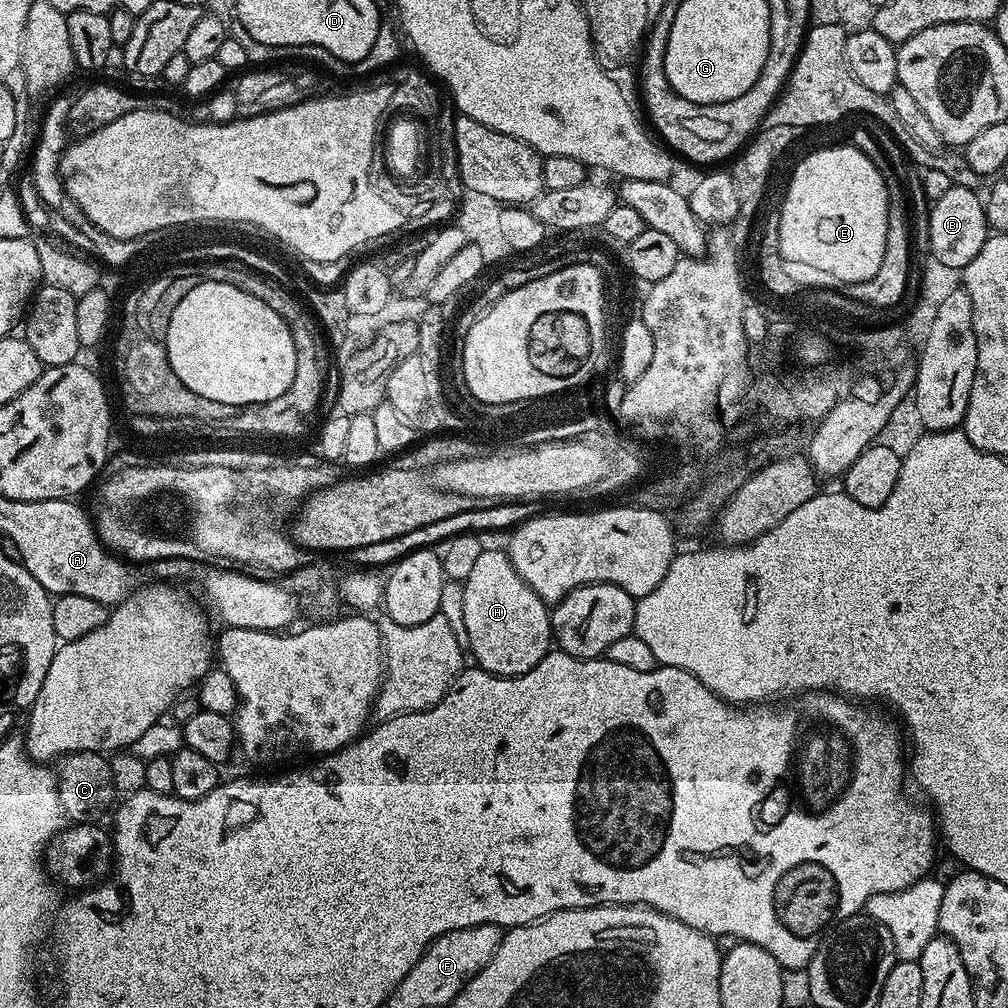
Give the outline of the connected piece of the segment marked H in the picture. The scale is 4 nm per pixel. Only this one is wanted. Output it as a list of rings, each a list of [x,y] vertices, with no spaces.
[[[491,546],[485,547],[482,554],[474,561],[474,567],[470,574],[462,582],[465,598],[463,599],[463,617],[466,622],[466,633],[469,638],[467,651],[470,653],[477,665],[485,672],[492,672],[495,676],[521,676],[538,662],[553,647],[552,639],[552,618],[549,605],[544,599],[533,590],[530,585],[514,570],[512,560],[508,557],[507,551]]]

